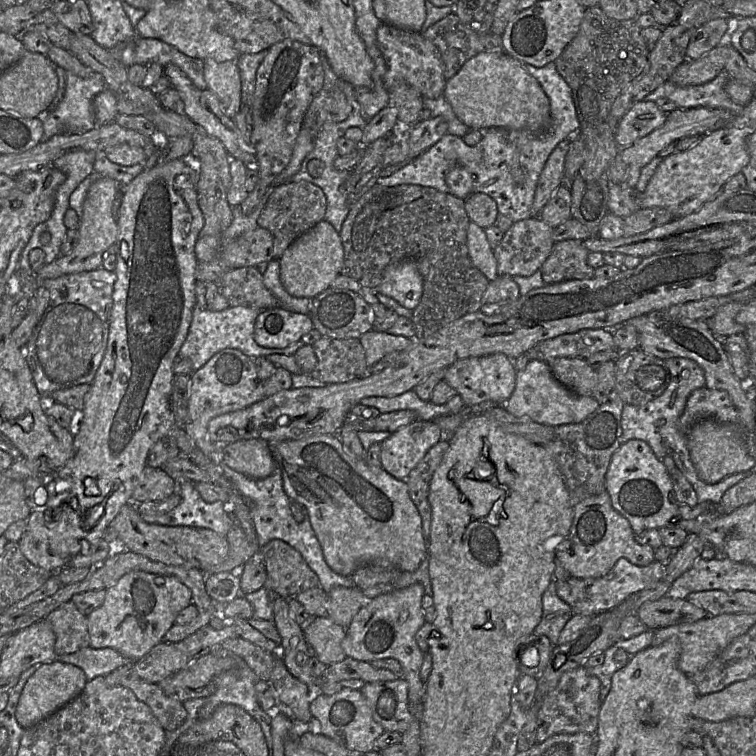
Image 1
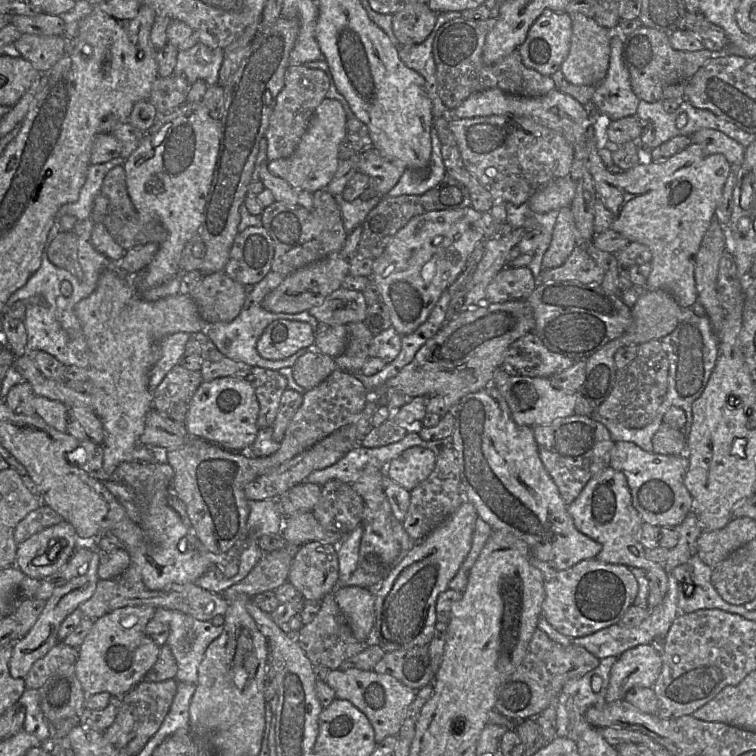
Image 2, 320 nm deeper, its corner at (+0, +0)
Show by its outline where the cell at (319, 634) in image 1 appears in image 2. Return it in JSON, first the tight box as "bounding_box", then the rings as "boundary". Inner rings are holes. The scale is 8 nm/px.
{"bounding_box":[325,669,417,744],"boundary":[[[337,669],[330,671],[325,682],[334,690],[337,699],[350,701],[366,715],[374,728],[377,744],[388,736],[398,735],[404,723],[407,709],[417,694],[416,690],[404,685],[394,677],[379,674],[374,670]]]}

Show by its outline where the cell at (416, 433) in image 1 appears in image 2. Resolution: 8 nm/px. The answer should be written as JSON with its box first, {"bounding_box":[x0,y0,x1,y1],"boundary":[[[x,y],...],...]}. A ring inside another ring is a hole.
{"bounding_box":[385,446,437,491],"boundary":[[[416,446],[391,460],[385,474],[407,491],[412,491],[433,472],[437,455],[430,449]]]}

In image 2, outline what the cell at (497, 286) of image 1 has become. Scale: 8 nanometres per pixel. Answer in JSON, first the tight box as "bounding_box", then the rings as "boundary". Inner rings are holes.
{"bounding_box":[485,265,535,303],"boundary":[[[506,265],[487,286],[485,301],[503,303],[525,300],[535,288],[533,274],[527,266],[513,268]]]}

